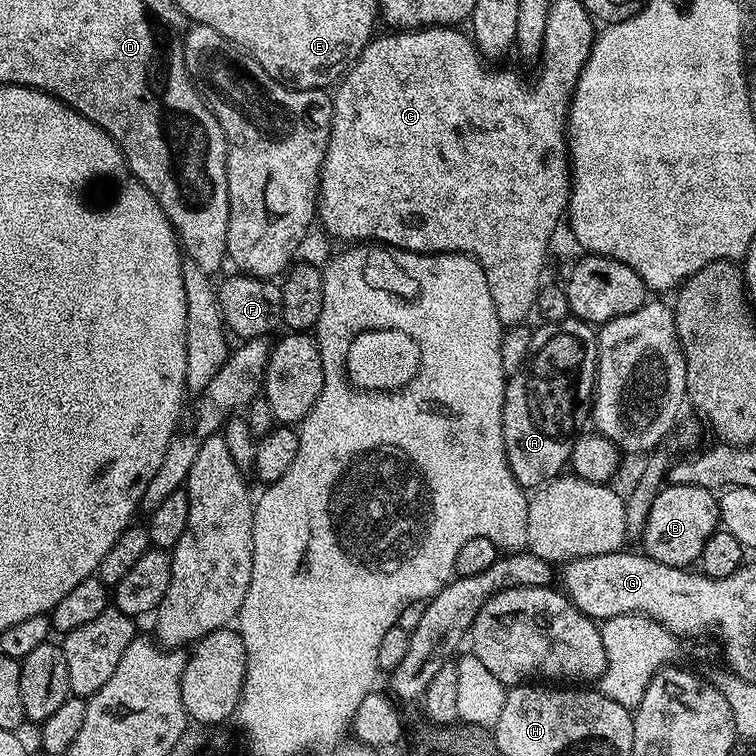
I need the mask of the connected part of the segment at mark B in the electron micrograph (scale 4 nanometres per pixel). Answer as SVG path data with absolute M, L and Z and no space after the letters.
M668 484L650 506L642 537L643 551L666 566L687 569L699 561L706 538L710 538L710 534L717 532L720 527L720 501L713 489Z

